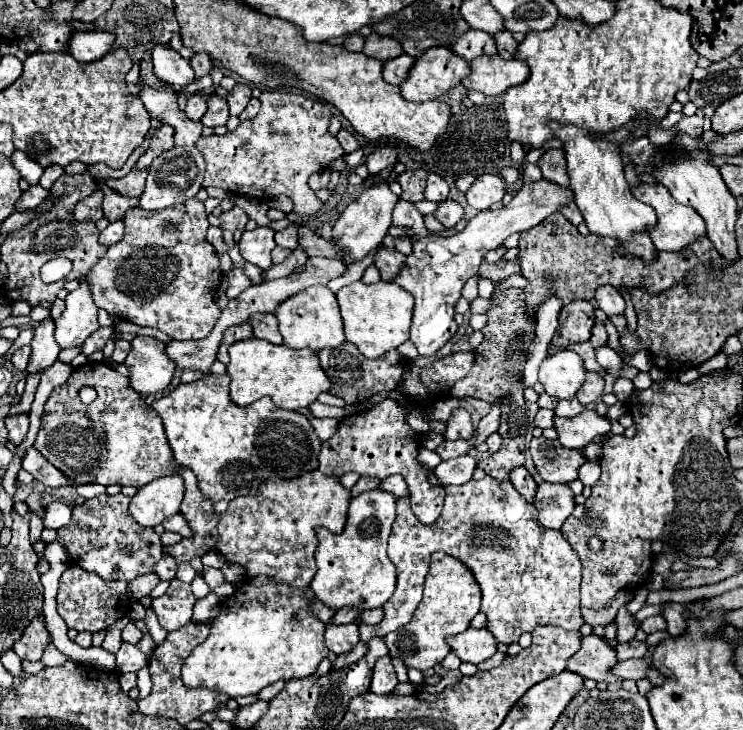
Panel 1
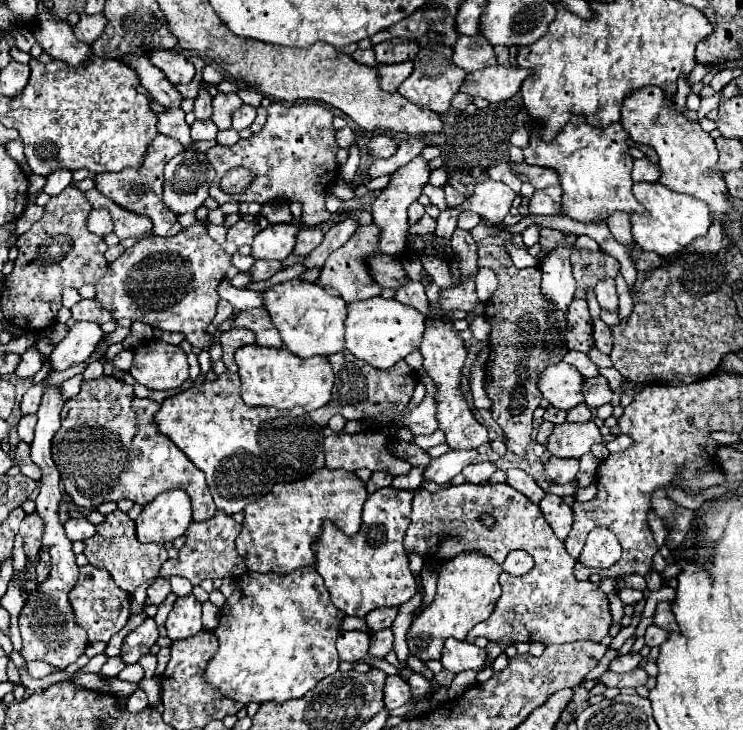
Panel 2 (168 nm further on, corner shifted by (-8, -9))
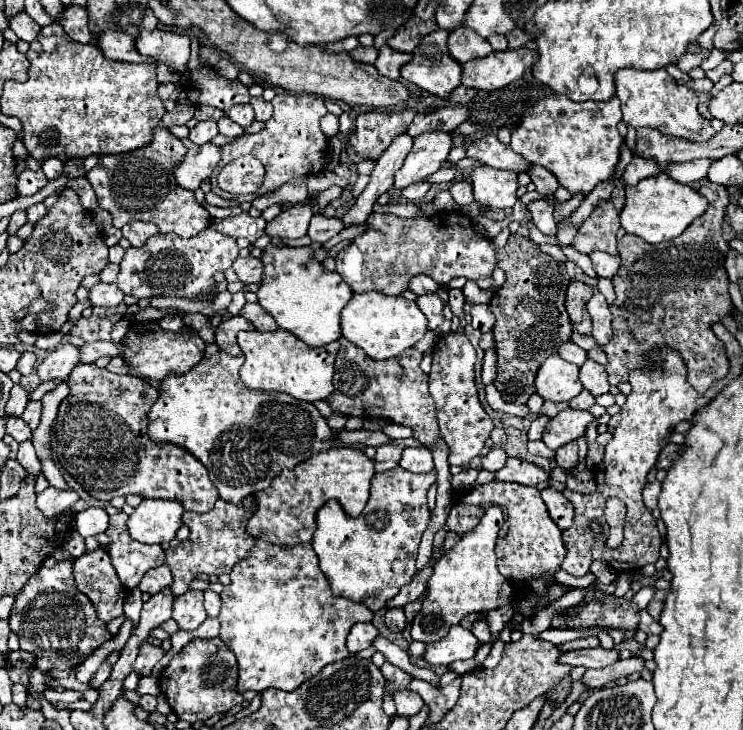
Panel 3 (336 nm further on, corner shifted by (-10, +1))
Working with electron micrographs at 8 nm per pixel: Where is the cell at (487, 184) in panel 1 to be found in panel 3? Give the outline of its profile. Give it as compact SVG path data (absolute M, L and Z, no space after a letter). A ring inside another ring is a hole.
M480 165L470 175L474 185L474 199L488 209L510 209L518 201L518 175Z

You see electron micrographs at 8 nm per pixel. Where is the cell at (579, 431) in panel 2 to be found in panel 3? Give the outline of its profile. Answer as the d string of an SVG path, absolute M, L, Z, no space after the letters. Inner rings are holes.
M566 409L548 421L542 441L548 445L548 449L556 451L558 447L568 445L570 441L580 439L592 421L594 415L590 411Z

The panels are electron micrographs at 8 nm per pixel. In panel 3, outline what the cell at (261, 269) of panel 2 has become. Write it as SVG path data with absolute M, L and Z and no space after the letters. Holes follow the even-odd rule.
M238 257L232 267L234 267L238 279L244 281L246 285L258 283L262 279L264 267L262 267L262 259L260 257Z

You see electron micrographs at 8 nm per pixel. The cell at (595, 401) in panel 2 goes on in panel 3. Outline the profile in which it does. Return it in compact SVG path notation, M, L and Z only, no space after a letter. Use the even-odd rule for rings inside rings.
M588 359L586 365L580 367L580 381L584 385L584 389L588 389L594 397L604 395L610 391L610 383L608 383L608 373L602 365L598 365L596 361Z

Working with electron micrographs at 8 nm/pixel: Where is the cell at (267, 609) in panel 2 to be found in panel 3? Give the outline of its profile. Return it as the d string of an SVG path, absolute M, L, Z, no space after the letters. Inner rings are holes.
M256 541L254 549L250 551L252 555L250 557L244 557L242 561L238 561L232 571L230 571L230 577L232 577L232 583L224 587L222 591L222 611L218 615L218 621L220 621L220 639L228 645L228 649L236 655L238 659L238 685L236 689L240 693L252 689L252 691L264 691L264 689L282 689L282 691L294 691L296 687L300 687L304 681L308 681L310 677L318 675L320 669L324 669L326 665L330 663L336 663L336 661L342 661L346 657L350 657L350 651L346 649L346 635L350 631L350 627L358 621L372 621L372 611L366 609L366 605L358 605L356 601L346 601L346 599L336 599L332 593L330 593L330 585L324 577L324 573L320 571L318 567L318 557L312 549L312 545L296 545L294 549L280 549L278 545L270 545L266 541Z

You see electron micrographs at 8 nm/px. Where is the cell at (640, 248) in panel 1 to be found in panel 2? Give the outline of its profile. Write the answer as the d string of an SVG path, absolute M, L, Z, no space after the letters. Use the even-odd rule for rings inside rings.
M612 215L612 219L608 219L608 229L624 247L630 247L634 243L630 235L630 215Z

